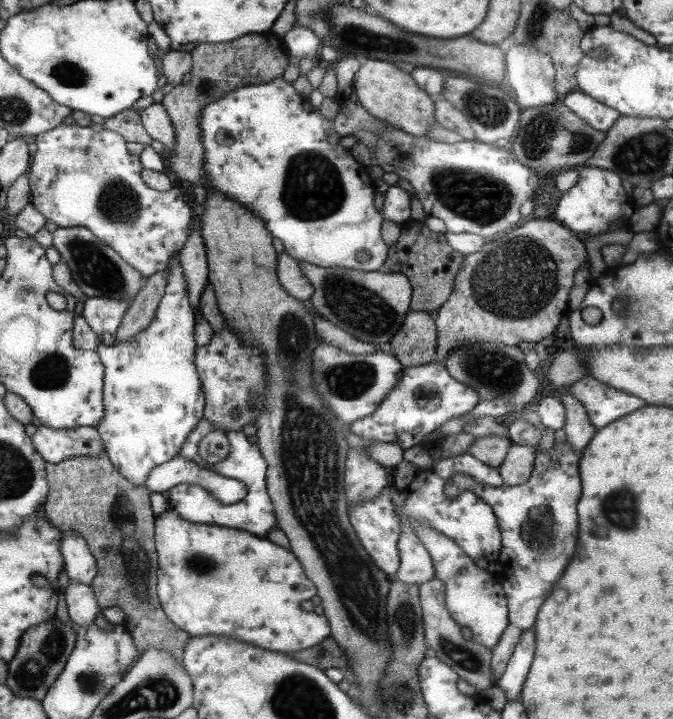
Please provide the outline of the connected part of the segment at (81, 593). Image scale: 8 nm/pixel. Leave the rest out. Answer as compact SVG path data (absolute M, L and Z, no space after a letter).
M69 580L69 586L64 590L64 595L69 617L74 624L88 628L90 624L94 623L102 608L97 602L92 586Z

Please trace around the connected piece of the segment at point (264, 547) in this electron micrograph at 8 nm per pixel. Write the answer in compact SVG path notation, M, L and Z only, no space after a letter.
M170 508L158 515L156 522L156 547L160 557L160 573L157 575L157 593L169 619L191 636L226 636L234 640L246 640L258 644L258 648L270 648L272 652L298 652L332 635L332 626L324 615L302 610L300 604L316 596L316 587L306 578L300 561L290 550L246 531L202 524L183 519Z

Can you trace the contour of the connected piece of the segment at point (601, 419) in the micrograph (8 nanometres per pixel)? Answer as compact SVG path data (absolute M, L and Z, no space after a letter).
M584 375L580 380L568 386L570 394L580 400L596 428L604 428L616 418L622 418L642 406L646 406L641 397L632 396L632 393L620 392L618 388L610 388L602 384L594 376Z

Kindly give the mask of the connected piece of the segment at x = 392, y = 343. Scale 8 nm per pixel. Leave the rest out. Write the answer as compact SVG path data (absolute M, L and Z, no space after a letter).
M411 310L405 315L405 323L402 329L389 340L387 346L391 352L405 367L414 367L436 362L436 340L438 330L436 327L435 316L433 312Z

